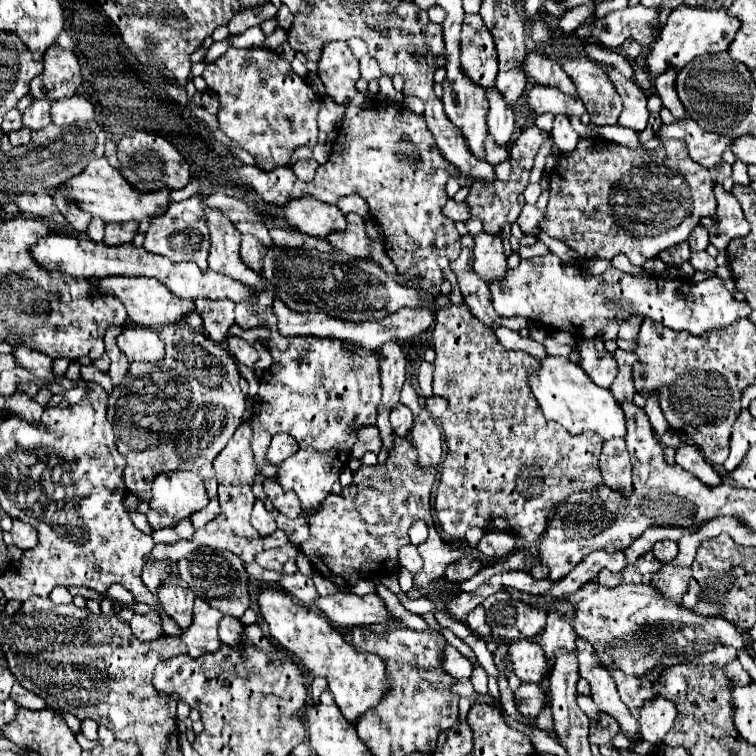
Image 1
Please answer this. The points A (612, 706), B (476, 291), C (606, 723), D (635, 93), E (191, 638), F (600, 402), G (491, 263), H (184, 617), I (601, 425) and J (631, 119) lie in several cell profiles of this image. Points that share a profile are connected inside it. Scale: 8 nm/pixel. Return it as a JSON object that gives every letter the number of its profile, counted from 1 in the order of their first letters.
{"A":1,"B":2,"C":3,"D":4,"E":5,"F":6,"G":7,"H":8,"I":6,"J":4}

